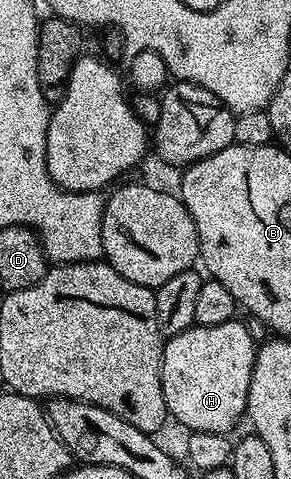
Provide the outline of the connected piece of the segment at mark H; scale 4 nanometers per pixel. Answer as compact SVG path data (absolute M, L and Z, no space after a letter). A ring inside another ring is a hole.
M235 320L233 322L225 322L224 324L214 324L212 326L189 326L184 332L180 332L176 336L165 339L164 345L162 347L162 391L164 392L164 404L166 405L166 412L169 417L180 420L180 424L184 424L192 432L220 432L224 435L229 435L231 433L230 429L237 424L238 421L243 421L246 412L246 401L248 400L248 388L250 387L250 381L252 380L252 372L254 371L254 355L256 353L256 341L254 342L255 335L252 331L247 328L245 321Z

